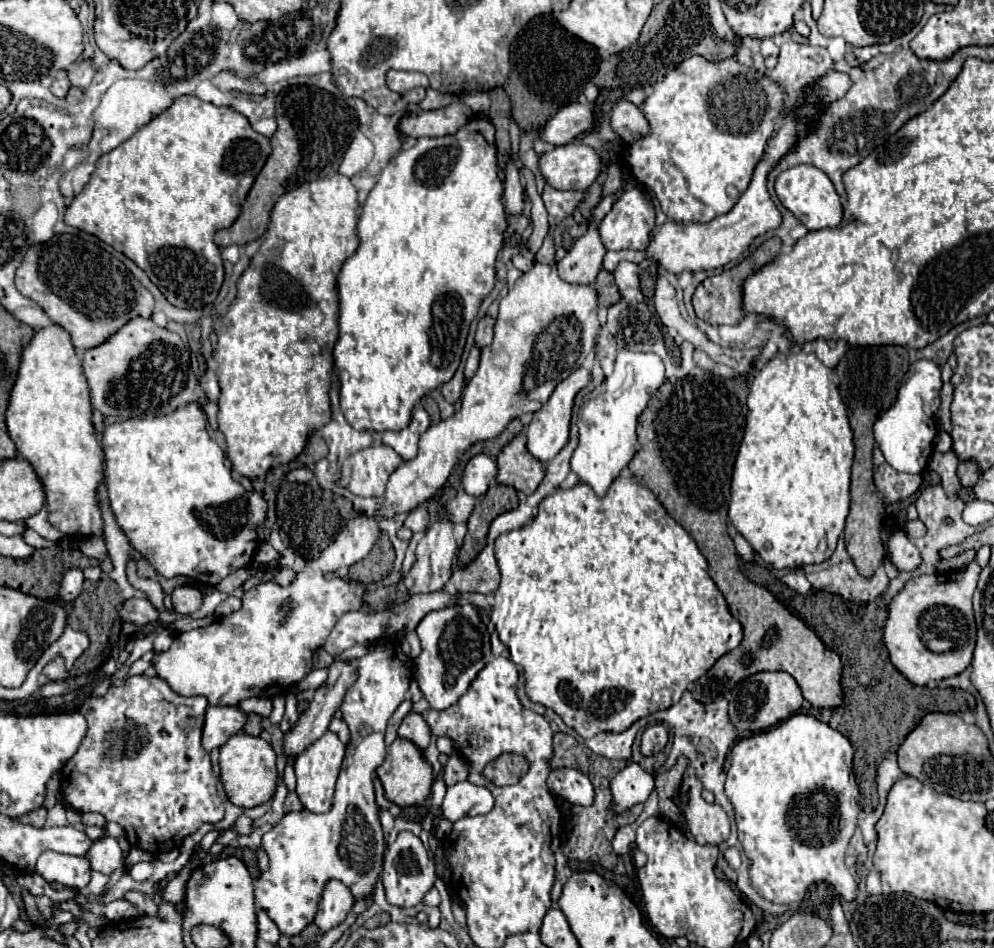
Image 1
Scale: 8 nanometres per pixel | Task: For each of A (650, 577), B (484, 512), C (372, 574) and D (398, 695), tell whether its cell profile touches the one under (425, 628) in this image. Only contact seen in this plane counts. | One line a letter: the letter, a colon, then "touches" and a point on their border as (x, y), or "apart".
A: touches (471, 603)
B: apart
C: apart
D: touches (412, 669)

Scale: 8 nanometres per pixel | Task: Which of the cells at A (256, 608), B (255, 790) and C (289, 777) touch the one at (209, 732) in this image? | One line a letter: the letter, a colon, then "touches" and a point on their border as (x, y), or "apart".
A: touches (223, 704)
B: touches (229, 738)
C: apart

